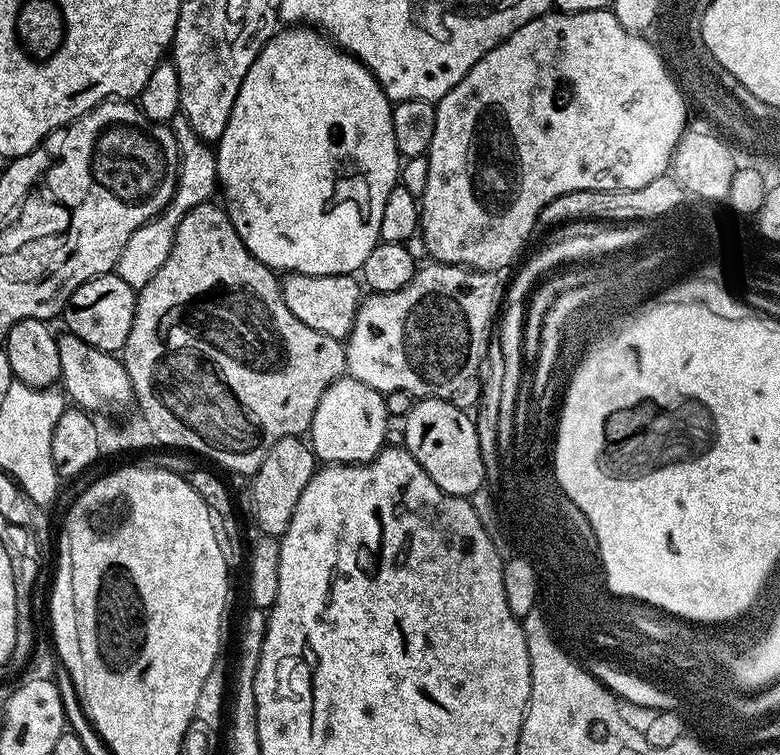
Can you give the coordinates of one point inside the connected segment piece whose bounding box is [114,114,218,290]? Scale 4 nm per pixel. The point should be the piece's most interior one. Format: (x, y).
(149, 246)

